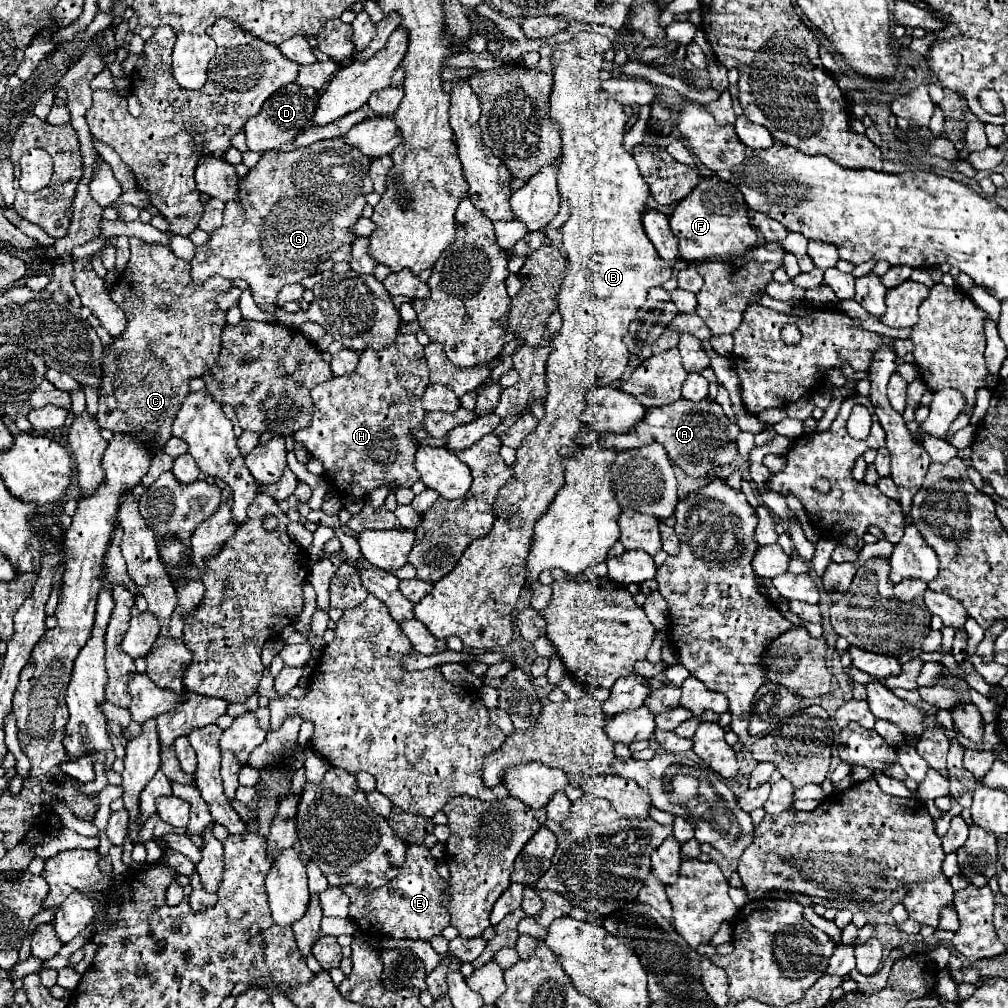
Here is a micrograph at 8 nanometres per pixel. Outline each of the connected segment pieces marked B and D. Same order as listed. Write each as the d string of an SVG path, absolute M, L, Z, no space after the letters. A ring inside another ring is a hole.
M579 32L577 36L573 36L569 42L565 44L555 44L553 46L553 52L551 52L551 62L553 62L553 88L551 88L551 96L549 96L549 116L559 124L559 130L561 130L561 138L563 138L563 152L561 152L561 164L559 164L559 174L557 174L557 186L559 186L559 194L565 196L569 200L569 206L571 206L571 216L569 220L563 224L563 248L567 252L567 274L565 274L565 280L561 284L561 292L557 294L559 298L559 314L563 318L563 326L561 330L553 336L553 340L549 342L549 348L551 348L551 354L549 354L549 360L547 360L547 396L545 396L545 416L539 420L537 428L525 438L525 442L519 446L517 450L517 460L513 464L513 478L509 478L509 482L499 490L497 498L495 498L495 524L493 524L493 530L485 536L485 538L479 538L479 540L473 540L467 550L463 552L461 560L457 562L457 566L447 574L443 576L437 584L433 584L433 592L429 596L425 596L423 600L419 600L415 604L415 618L419 622L423 622L427 626L427 630L435 636L435 638L447 638L447 636L459 636L465 644L465 648L473 648L473 650L493 650L493 648L501 648L501 646L507 646L513 638L513 608L515 608L515 602L519 598L519 592L521 592L521 570L513 570L513 566L521 566L521 558L525 558L525 554L529 552L529 542L531 542L531 536L533 536L533 526L537 522L537 518L541 518L541 514L545 514L545 510L549 508L549 502L553 500L553 494L557 494L557 490L561 488L561 456L559 456L559 450L561 448L567 448L569 450L569 456L577 452L577 442L575 442L575 436L585 428L585 422L581 420L581 414L585 410L585 396L591 388L595 386L609 386L613 382L617 382L625 368L627 368L627 360L629 360L629 350L623 342L623 336L627 334L627 328L631 324L631 320L635 318L635 312L645 304L645 298L647 298L647 292L653 288L653 286L661 286L665 284L671 274L673 274L673 268L669 262L665 262L657 250L653 248L653 242L647 238L643 226L641 226L641 210L645 210L647 206L647 192L649 192L649 186L647 182L643 180L639 168L637 168L637 162L633 160L633 156L623 148L623 126L627 122L627 116L623 112L623 106L617 106L617 102L613 100L599 100L597 92L601 88L601 80L599 80L599 70L601 70L601 62L603 62L603 54L611 48L611 40L605 38L603 34L597 34L597 32Z
M291 82L287 86L283 86L281 90L277 90L275 94L271 94L261 112L253 118L247 120L245 124L245 136L247 136L247 146L249 150L257 150L257 152L267 152L267 150L275 150L279 146L283 146L285 142L291 142L311 120L313 110L315 110L315 98L309 96L305 92L305 88L301 88L297 82Z

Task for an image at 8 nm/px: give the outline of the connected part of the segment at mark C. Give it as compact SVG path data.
M139 238L131 240L131 258L127 270L119 276L115 288L111 290L111 298L119 304L125 312L129 324L127 330L113 340L109 348L105 348L105 362L103 362L103 384L99 390L99 412L97 420L101 428L125 430L127 434L157 434L157 446L165 446L171 438L171 424L173 418L189 392L189 380L201 376L209 366L213 366L219 344L221 344L221 330L225 328L225 312L219 310L215 298L221 292L231 288L231 280L225 278L209 278L205 286L193 286L191 282L191 268L185 260L177 258L167 246L149 246Z

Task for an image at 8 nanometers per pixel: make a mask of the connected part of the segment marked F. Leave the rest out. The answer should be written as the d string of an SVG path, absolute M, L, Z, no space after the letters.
M717 176L703 178L693 192L677 204L669 224L679 240L679 258L693 264L733 258L757 244L757 232L749 222L741 192L735 186L729 186L729 182L721 182Z

